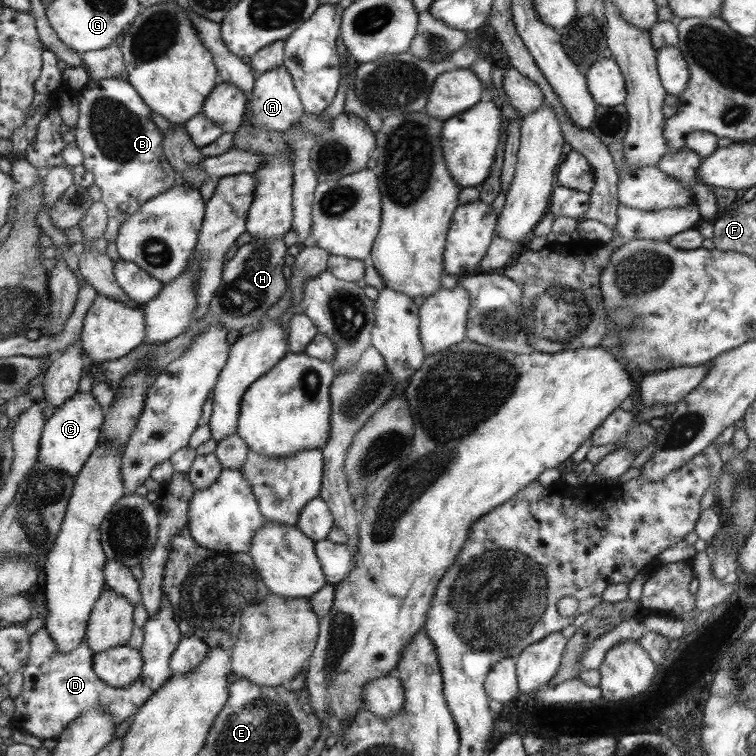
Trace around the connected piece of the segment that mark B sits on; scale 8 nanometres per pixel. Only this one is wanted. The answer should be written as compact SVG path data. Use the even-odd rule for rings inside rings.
M112 77L104 78L100 82L89 81L77 93L79 119L73 130L76 137L74 144L82 151L84 168L94 174L95 184L101 190L101 202L106 205L107 227L103 238L107 243L114 243L123 223L130 220L145 202L178 184L179 176L163 150L164 133L152 121L151 107L143 101L135 86L124 78ZM119 204L129 204L129 207L124 213L118 213Z

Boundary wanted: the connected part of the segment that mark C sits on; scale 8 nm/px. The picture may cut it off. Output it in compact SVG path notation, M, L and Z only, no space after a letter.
M92 392L76 393L64 404L57 406L45 422L39 442L37 462L61 470L68 476L78 476L91 454L100 445L100 435L106 416Z

